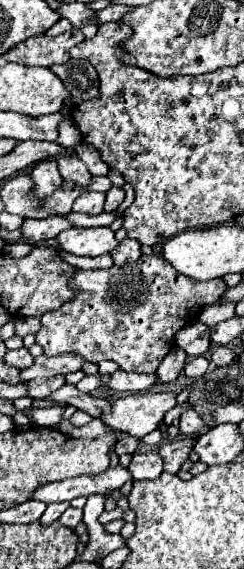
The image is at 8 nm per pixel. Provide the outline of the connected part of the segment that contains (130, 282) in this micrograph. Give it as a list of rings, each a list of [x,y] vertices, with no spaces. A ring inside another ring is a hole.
[[[159,253],[141,255],[139,261],[129,267],[111,267],[105,271],[77,271],[77,275],[73,277],[73,285],[81,289],[81,293],[73,301],[61,305],[57,311],[47,311],[41,317],[43,327],[35,335],[37,345],[43,347],[47,357],[75,351],[91,363],[101,361],[99,363],[101,375],[115,373],[119,367],[123,371],[155,373],[163,357],[171,351],[175,333],[183,325],[187,325],[187,321],[193,321],[193,317],[197,317],[199,307],[213,305],[223,295],[223,289],[225,289],[223,279],[211,279],[201,283],[185,275],[177,275],[177,271],[173,271],[173,267],[169,267]],[[111,275],[119,279],[115,285],[111,285]]]

